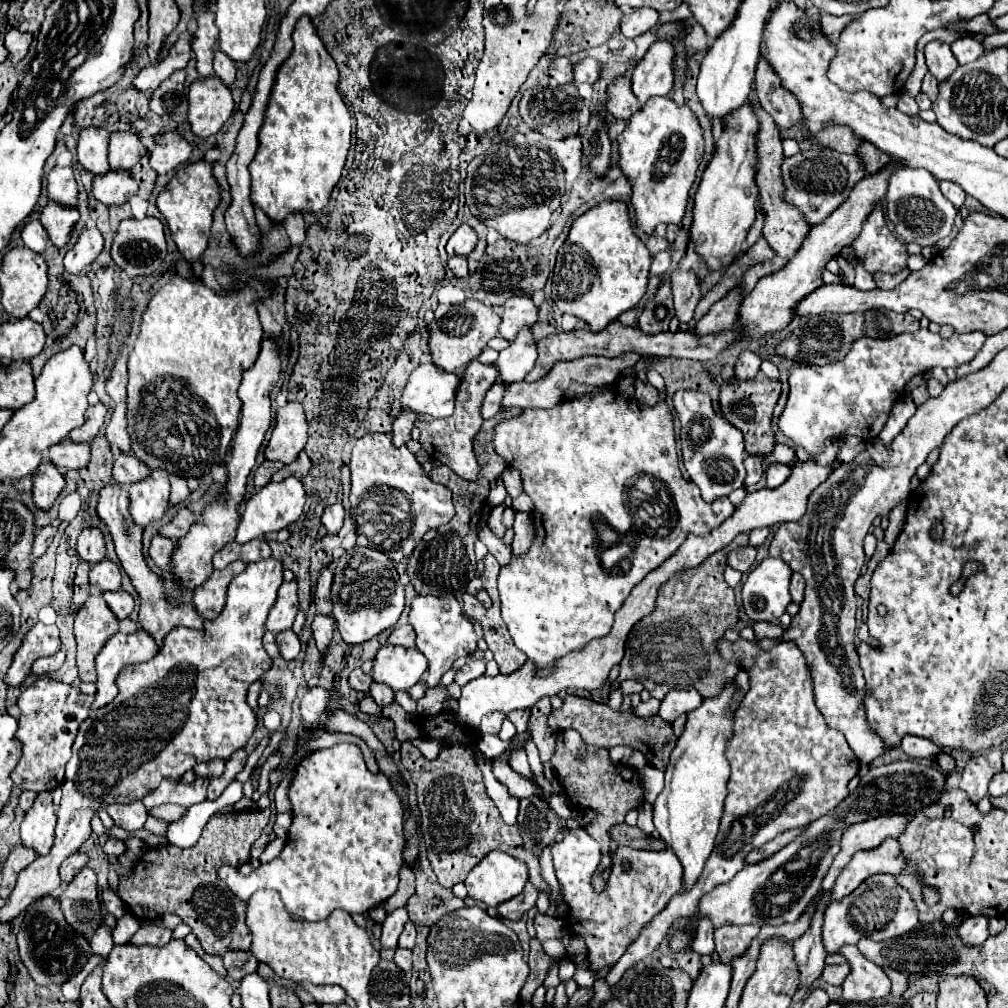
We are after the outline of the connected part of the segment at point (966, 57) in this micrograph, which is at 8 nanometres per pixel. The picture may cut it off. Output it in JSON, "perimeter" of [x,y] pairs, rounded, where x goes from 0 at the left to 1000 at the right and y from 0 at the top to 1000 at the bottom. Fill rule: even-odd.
{"perimeter":[[[954,38],[954,40],[948,40],[944,44],[944,52],[950,60],[950,63],[960,63],[960,62],[966,62],[968,58],[974,56],[974,42],[968,42],[964,38]]]}

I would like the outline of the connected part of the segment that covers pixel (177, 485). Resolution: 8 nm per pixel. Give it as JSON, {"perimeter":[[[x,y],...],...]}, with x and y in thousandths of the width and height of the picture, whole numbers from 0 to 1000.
{"perimeter":[[[169,474],[171,480],[171,488],[169,488],[169,502],[179,502],[181,496],[185,496],[188,492],[188,486],[185,482],[183,474]]]}

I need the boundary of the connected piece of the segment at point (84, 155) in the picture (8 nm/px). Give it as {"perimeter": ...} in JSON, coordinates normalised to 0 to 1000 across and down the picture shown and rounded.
{"perimeter":[[[87,125],[79,131],[77,135],[77,161],[93,171],[93,173],[103,173],[109,169],[107,163],[107,137],[109,131],[103,127]]]}

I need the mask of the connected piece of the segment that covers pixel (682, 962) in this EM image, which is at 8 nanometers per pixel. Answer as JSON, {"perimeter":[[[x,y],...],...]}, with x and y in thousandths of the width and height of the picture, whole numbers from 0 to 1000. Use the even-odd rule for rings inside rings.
{"perimeter":[[[677,942],[677,944],[671,944],[671,954],[673,954],[673,960],[679,962],[685,970],[690,970],[696,962],[696,954],[694,954],[694,946],[690,946],[688,942]]]}

